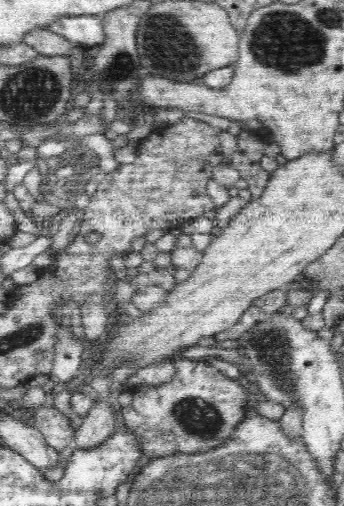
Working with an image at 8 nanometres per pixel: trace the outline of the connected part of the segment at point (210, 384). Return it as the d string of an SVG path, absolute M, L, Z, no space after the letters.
M180 357L172 361L171 367L176 375L156 387L136 385L128 388L132 392L132 402L121 408L124 421L135 430L140 438L142 451L146 452L149 461L156 458L170 457L174 454L203 454L204 451L215 450L232 439L235 430L247 419L244 406L248 401L250 390L237 380L226 377L216 368L207 364L207 360L189 360Z

